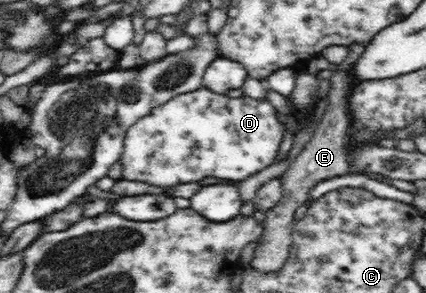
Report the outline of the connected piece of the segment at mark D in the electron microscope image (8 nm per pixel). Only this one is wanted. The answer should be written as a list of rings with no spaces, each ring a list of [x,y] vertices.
[[[206,88],[178,95],[176,98],[170,99],[167,103],[150,110],[148,115],[138,119],[138,121],[126,131],[124,141],[122,141],[123,155],[118,161],[120,166],[122,166],[121,177],[128,181],[144,181],[144,183],[150,183],[150,185],[158,185],[158,187],[164,188],[172,188],[174,185],[180,185],[180,183],[199,182],[204,179],[204,177],[218,177],[218,179],[233,180],[239,183],[243,179],[250,177],[250,175],[256,172],[262,171],[264,168],[268,167],[268,165],[272,164],[272,157],[274,157],[274,153],[276,153],[276,149],[280,147],[280,141],[282,141],[282,125],[280,125],[280,121],[276,121],[274,113],[276,113],[276,109],[274,109],[266,99],[254,100],[250,99],[248,96],[234,99],[234,97],[217,95],[217,93],[209,91]]]

